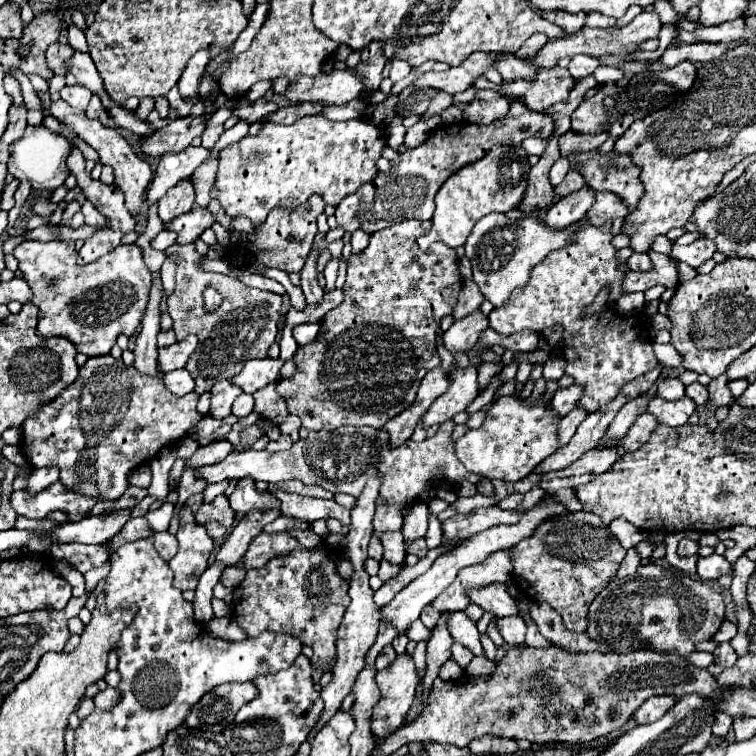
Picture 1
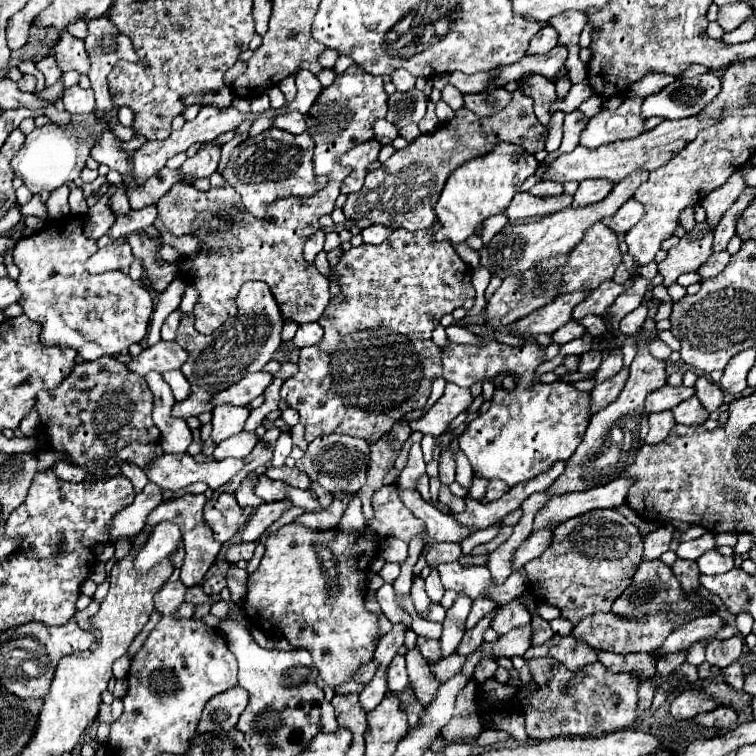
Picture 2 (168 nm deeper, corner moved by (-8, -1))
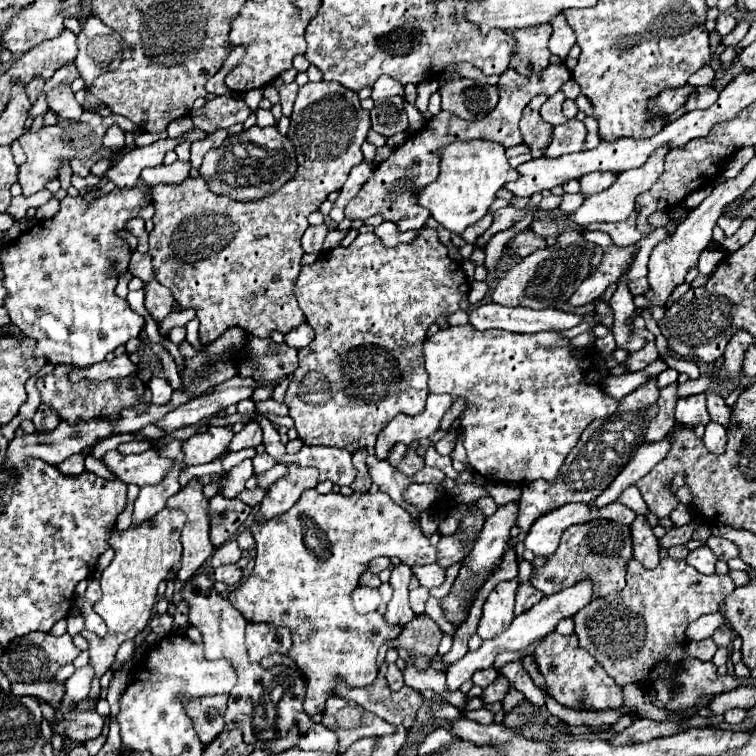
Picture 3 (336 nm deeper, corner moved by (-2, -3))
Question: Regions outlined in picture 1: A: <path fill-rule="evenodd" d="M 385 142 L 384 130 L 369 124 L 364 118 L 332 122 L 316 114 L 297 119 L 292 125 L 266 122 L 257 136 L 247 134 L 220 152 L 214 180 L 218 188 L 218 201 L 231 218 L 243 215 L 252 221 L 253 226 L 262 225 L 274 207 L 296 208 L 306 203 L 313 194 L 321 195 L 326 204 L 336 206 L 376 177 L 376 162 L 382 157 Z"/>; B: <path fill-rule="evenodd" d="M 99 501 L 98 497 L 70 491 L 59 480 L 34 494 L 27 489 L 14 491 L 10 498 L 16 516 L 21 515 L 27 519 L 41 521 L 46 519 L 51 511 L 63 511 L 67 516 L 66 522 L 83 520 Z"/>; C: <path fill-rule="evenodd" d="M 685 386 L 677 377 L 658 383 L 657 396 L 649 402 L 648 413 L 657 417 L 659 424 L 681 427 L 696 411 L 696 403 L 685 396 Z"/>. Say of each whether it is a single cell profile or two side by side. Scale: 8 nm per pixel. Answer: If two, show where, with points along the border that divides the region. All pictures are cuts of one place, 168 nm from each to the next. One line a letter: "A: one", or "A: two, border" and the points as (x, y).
A: one
B: one
C: two, border (657, 396), (667, 400), (684, 396)

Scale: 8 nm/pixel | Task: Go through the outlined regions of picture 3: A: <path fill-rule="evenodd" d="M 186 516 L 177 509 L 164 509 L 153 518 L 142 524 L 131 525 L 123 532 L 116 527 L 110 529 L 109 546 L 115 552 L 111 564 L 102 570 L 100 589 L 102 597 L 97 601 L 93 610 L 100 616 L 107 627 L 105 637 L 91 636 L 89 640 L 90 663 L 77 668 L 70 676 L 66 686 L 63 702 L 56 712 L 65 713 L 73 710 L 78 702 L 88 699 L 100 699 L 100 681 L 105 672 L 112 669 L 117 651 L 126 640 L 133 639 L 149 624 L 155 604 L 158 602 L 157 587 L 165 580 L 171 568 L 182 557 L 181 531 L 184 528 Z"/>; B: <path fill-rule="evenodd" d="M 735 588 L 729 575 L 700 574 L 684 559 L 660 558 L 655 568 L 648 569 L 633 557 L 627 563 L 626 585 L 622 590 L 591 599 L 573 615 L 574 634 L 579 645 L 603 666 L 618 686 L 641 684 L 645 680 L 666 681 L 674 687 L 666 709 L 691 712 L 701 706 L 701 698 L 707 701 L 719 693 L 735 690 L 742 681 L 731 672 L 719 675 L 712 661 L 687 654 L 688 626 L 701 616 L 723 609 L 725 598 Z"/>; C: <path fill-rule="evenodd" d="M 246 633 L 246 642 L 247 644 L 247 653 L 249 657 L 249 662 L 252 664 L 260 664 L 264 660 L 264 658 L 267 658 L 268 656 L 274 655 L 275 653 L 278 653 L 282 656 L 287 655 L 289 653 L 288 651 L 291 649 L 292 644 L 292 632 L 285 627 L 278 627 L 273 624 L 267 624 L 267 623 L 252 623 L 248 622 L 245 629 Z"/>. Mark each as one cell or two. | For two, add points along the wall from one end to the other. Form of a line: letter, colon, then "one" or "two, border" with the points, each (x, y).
A: two, border (89, 663), (93, 671), (93, 677), (87, 694), (88, 698)
B: one
C: one

